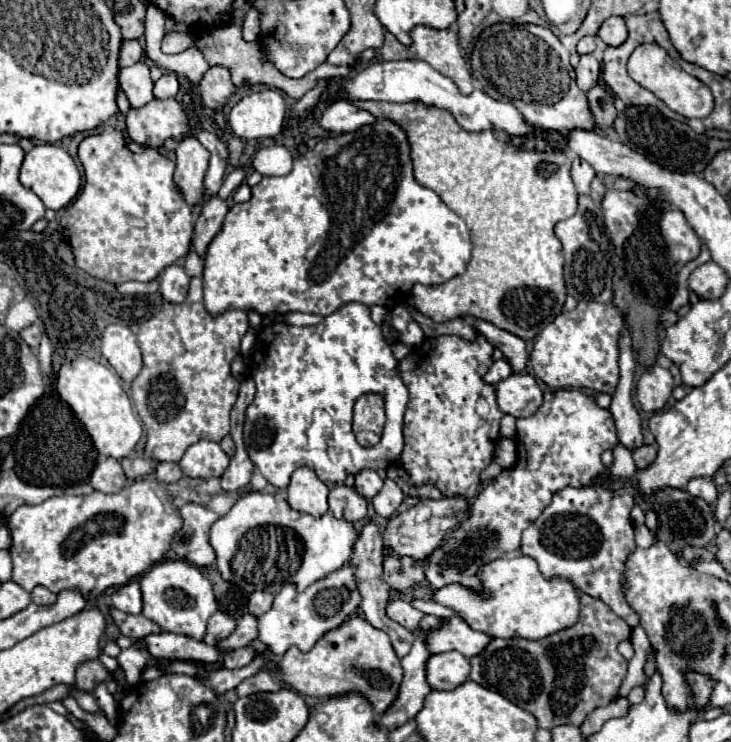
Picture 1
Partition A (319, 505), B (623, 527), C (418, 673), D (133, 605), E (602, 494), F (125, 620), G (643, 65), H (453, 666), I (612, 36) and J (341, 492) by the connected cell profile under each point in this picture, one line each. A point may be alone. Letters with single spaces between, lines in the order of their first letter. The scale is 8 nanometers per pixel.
A
B E
C
D
F
G
H
I
J

